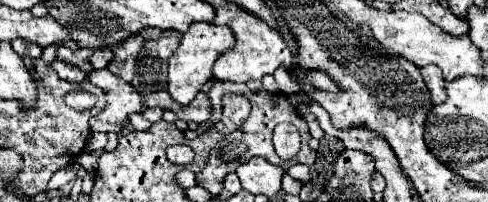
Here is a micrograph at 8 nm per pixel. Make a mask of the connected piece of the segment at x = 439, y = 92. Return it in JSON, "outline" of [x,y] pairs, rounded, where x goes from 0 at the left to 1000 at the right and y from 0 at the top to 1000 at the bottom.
{"outline":[[[881,317],[881,327],[861,337],[861,356],[865,356],[865,386],[869,386],[869,406],[873,406],[877,446],[881,446],[885,505],[889,515],[910,505],[914,495],[914,436],[910,436],[910,376],[906,376],[902,337],[893,337],[893,327]]]}

